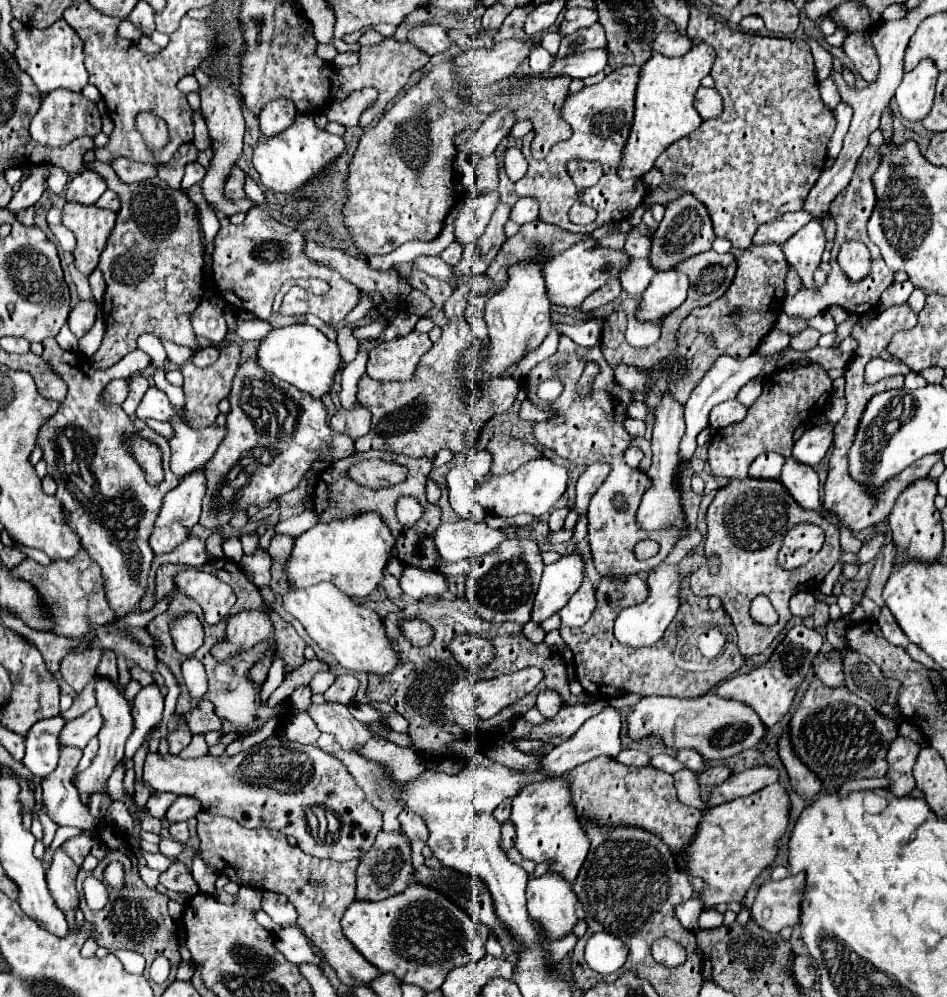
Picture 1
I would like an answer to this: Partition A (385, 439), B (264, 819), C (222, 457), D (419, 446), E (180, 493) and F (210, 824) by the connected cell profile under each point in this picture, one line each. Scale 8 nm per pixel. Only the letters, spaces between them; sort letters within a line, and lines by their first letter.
A D
B
C
E
F

